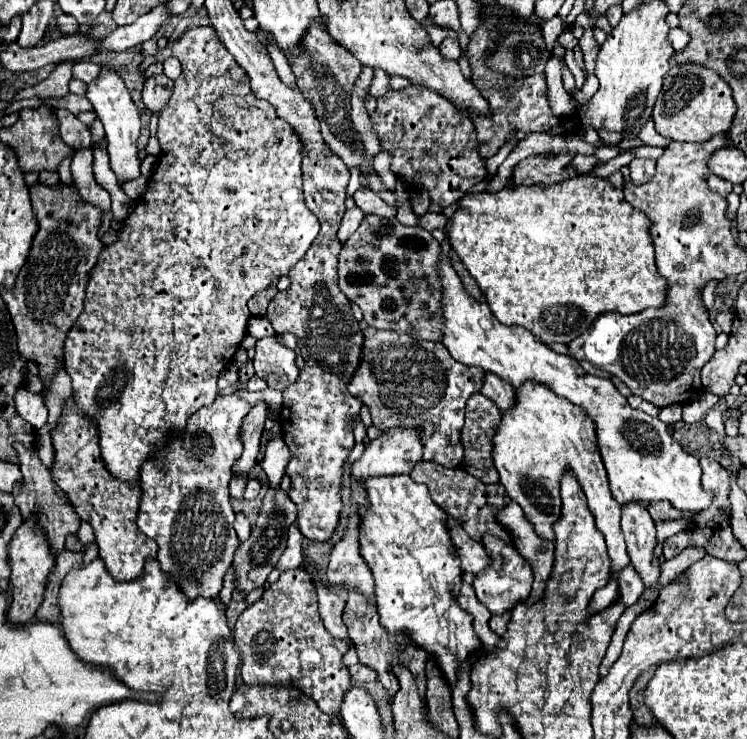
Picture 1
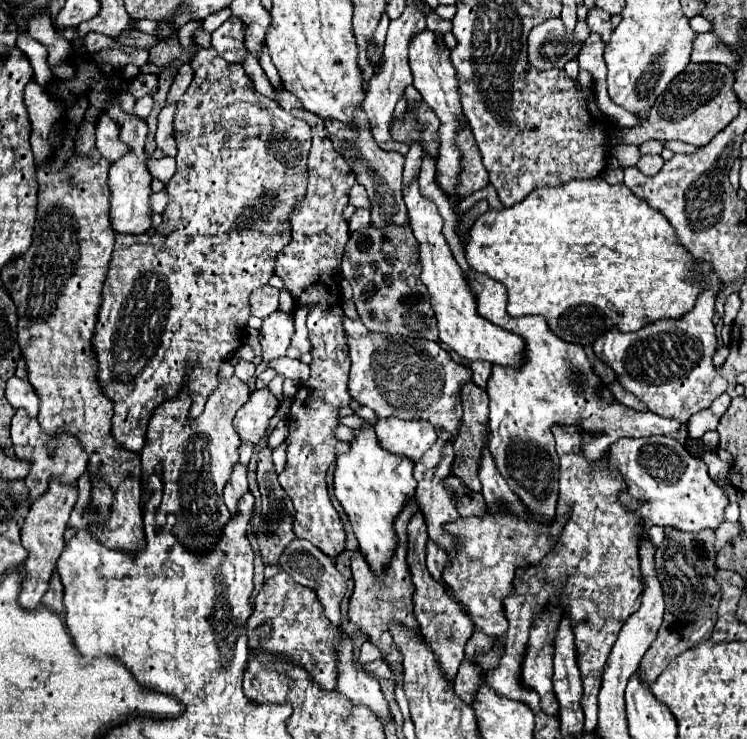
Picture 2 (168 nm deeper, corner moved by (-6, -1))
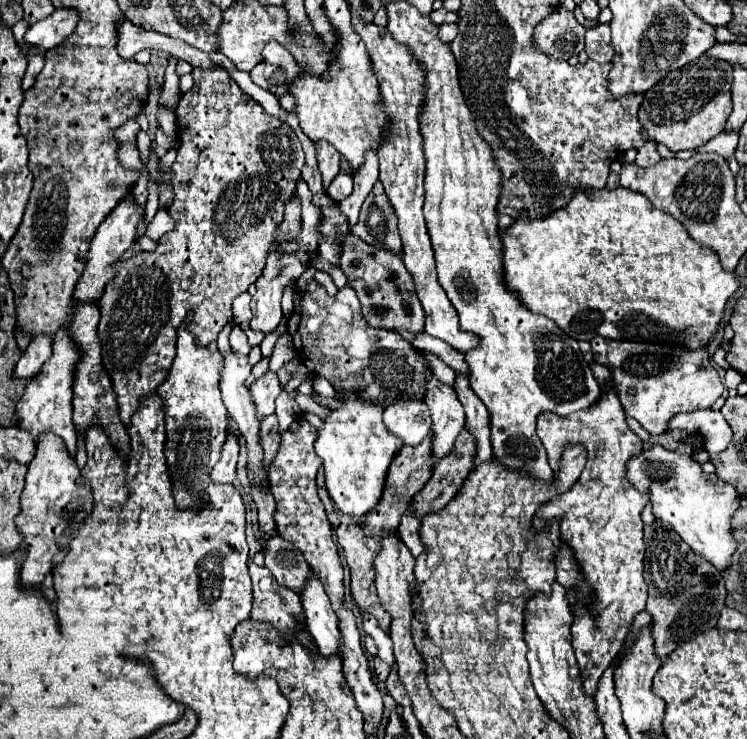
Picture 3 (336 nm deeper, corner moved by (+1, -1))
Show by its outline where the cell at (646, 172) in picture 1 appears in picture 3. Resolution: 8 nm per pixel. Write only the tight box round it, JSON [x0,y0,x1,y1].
[635,139,661,167]

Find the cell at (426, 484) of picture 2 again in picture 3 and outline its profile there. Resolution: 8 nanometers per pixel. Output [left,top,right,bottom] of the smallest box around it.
[425,377,465,461]

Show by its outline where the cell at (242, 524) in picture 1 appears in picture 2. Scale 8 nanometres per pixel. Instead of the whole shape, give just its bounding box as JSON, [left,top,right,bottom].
[224,465,248,517]

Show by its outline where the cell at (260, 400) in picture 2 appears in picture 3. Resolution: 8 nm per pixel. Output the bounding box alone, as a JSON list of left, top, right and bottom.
[249,371,283,419]

